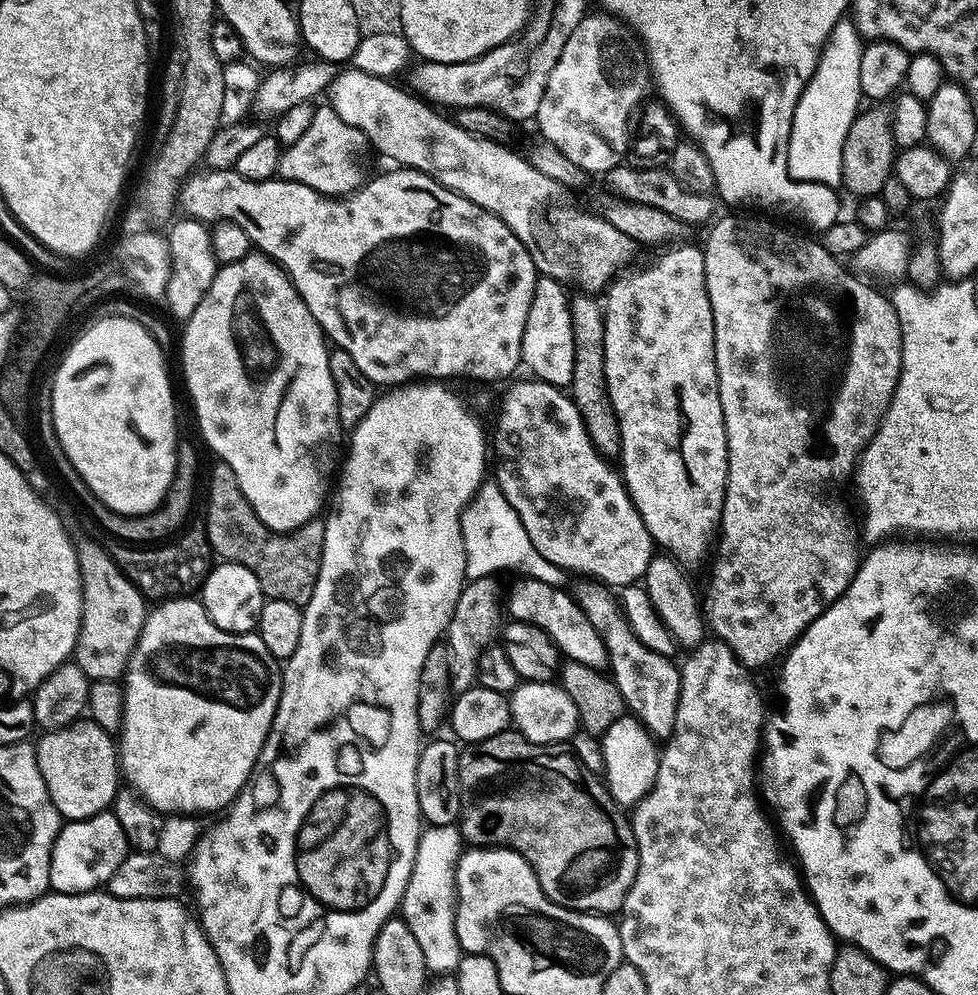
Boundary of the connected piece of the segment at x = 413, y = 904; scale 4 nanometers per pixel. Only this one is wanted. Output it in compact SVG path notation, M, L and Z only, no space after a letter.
M456 824L425 827L420 834L418 850L414 854L414 866L410 874L410 882L400 900L399 915L410 926L418 947L422 950L422 958L426 958L426 966L432 974L452 974L460 964L462 949L456 933L456 867L460 861L462 837Z

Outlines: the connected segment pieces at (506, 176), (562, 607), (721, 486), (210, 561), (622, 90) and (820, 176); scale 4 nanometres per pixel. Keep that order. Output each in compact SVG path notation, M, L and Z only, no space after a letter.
M355 67L349 71L340 70L326 91L327 103L336 111L338 118L362 130L369 145L375 151L377 148L382 155L389 156L393 165L413 168L426 174L444 188L465 196L470 202L482 206L487 212L506 222L518 242L526 246L540 276L549 276L565 286L577 284L580 287L577 289L584 294L600 294L613 283L617 274L627 269L624 267L631 262L632 255L638 252L636 243L626 238L622 230L610 226L603 215L591 216L588 212L579 212L575 208L576 200L572 197L575 196L573 189L562 186L562 182L554 182L554 178L546 178L546 174L534 167L527 155L519 156L518 153L511 152L514 150L507 144L472 136L456 124L455 119L448 117L447 120L443 111L437 110L411 91L391 84L394 83L391 79L372 76Z
M520 578L520 581L513 586L509 598L507 595L507 615L509 612L509 617L512 620L538 626L538 630L545 632L571 663L601 670L607 669L608 651L598 634L598 630L594 630L590 618L586 618L586 614L580 609L575 595L571 591L563 592L564 590L563 587L550 582Z
M685 242L672 246L663 253L661 260L653 262L649 268L636 272L633 276L624 274L607 289L602 300L604 310L604 357L606 358L606 386L610 394L610 402L614 406L614 414L618 418L618 426L622 434L619 459L624 460L622 469L623 484L628 490L629 498L641 515L646 530L653 541L660 544L665 553L676 560L681 566L700 564L709 559L718 536L724 495L728 485L728 439L726 426L722 418L722 402L718 390L718 370L716 369L716 351L714 350L714 314L710 310L710 298L706 290L704 277L704 253L695 243Z
M185 531L159 546L133 546L127 542L111 545L112 560L126 574L126 578L152 602L184 598L203 589L204 579L214 567L214 553L203 531Z
M586 14L575 27L561 57L551 70L546 81L542 100L538 102L534 124L540 127L545 141L553 144L574 166L582 166L589 174L606 174L611 168L617 168L625 159L624 151L628 148L628 119L636 108L636 103L644 96L644 91L650 88L650 73L646 53L631 28L623 21L607 14L592 16Z
M851 19L837 22L830 30L828 41L820 51L820 61L794 110L790 146L788 147L788 172L793 180L818 182L822 186L834 189L841 187L842 146L846 134L858 114L858 102L861 96L856 83L858 66L862 66L860 55L864 53L861 37L856 35Z

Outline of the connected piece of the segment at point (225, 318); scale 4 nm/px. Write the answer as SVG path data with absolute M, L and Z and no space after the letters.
M249 254L238 262L217 267L212 285L202 298L202 302L198 302L194 314L186 321L183 328L184 341L180 344L180 360L184 363L184 380L188 383L188 392L192 395L193 406L196 407L196 420L200 423L200 432L204 435L205 442L220 455L217 457L222 463L230 466L230 470L234 470L234 478L238 478L238 486L246 502L250 502L254 514L258 514L258 518L271 532L292 532L295 528L307 524L309 520L317 519L316 511L320 507L321 509L325 507L326 497L330 492L330 481L334 476L332 463L336 460L336 451L339 448L341 451L342 448L338 394L334 390L334 378L330 378L328 365L330 348L326 343L324 332L318 326L314 314L310 314L306 302L298 294L287 272L275 260L263 254Z

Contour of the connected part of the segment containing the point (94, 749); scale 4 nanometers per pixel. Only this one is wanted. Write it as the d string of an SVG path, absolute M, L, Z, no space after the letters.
M81 718L65 728L53 728L43 733L40 741L35 741L36 761L42 774L42 782L46 782L46 790L65 821L90 818L94 814L111 809L112 799L116 797L122 773L118 763L118 744L113 733L102 730L90 718Z

